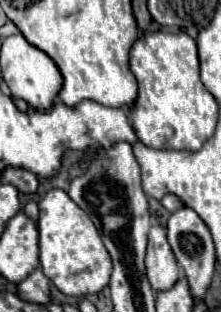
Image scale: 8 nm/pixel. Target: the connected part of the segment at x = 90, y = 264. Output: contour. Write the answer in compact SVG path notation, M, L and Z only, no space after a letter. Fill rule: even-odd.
M51 188L39 200L39 260L43 274L67 296L89 296L109 284L111 256L91 218L63 192Z

